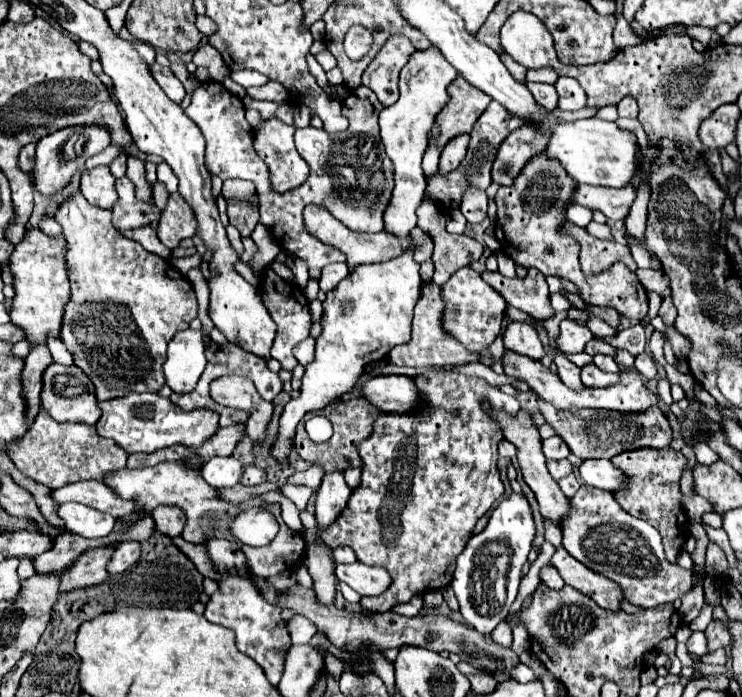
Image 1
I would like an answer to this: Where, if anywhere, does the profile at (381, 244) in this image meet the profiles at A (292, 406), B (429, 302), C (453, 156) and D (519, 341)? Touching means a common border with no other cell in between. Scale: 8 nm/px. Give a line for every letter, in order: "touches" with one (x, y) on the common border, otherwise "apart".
A: touches (382, 261)
B: apart
C: apart
D: apart

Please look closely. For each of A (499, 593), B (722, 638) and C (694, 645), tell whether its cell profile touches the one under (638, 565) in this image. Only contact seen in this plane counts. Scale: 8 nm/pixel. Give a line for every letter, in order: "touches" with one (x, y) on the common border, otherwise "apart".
A: apart
B: apart
C: apart

